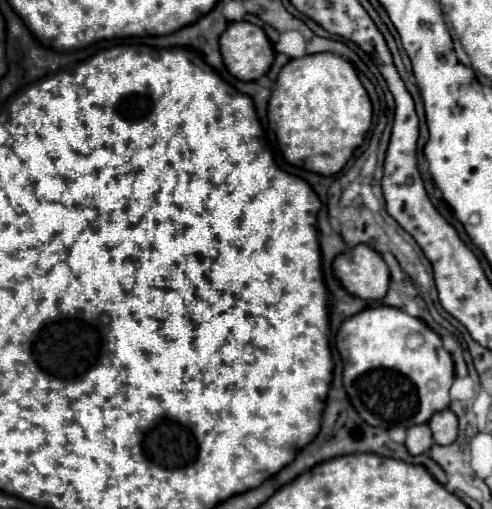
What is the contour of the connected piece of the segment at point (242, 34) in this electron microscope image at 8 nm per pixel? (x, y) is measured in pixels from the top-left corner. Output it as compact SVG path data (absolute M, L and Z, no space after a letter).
M249 22L229 24L219 38L219 48L229 74L243 82L259 80L275 58L265 32Z

